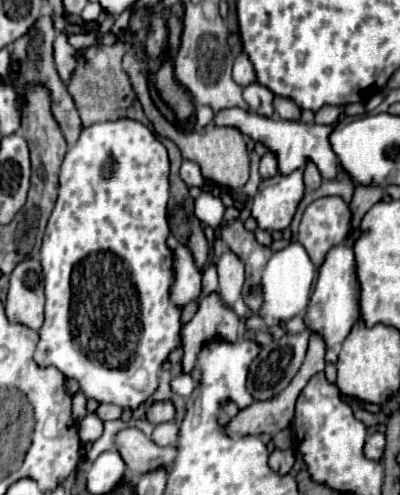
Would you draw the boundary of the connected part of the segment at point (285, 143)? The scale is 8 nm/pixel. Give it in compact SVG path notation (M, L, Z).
M225 108L225 110L215 112L213 124L215 126L233 126L233 128L241 130L243 134L249 134L255 142L263 142L269 150L273 150L277 154L281 174L291 174L293 170L303 168L305 160L313 160L323 178L335 180L335 176L337 176L339 162L337 162L333 148L329 146L329 130L333 130L333 126L321 126L321 124L307 126L303 122L275 120L275 118L265 118L265 116L259 116L259 114L241 110L241 108Z

